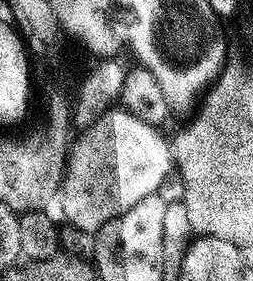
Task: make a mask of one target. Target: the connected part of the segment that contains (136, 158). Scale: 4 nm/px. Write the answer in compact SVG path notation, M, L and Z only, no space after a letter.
M123 107L110 108L88 126L69 157L69 170L57 193L60 220L93 233L136 201L150 196L163 167L162 142L167 138L157 128Z

